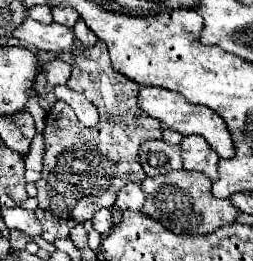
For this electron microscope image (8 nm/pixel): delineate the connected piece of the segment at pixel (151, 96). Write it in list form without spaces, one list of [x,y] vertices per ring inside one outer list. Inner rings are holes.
[[[141,87],[139,105],[141,105],[141,109],[143,109],[149,117],[159,119],[163,125],[167,125],[169,129],[179,131],[181,135],[201,135],[201,137],[213,147],[213,151],[217,151],[219,157],[223,157],[223,159],[233,157],[235,147],[233,147],[233,141],[231,141],[231,137],[229,137],[227,125],[225,125],[223,119],[221,119],[219,115],[215,115],[215,111],[211,111],[209,107],[205,107],[205,105],[193,105],[193,103],[185,101],[183,95],[171,93],[171,91],[161,89],[161,87]]]

